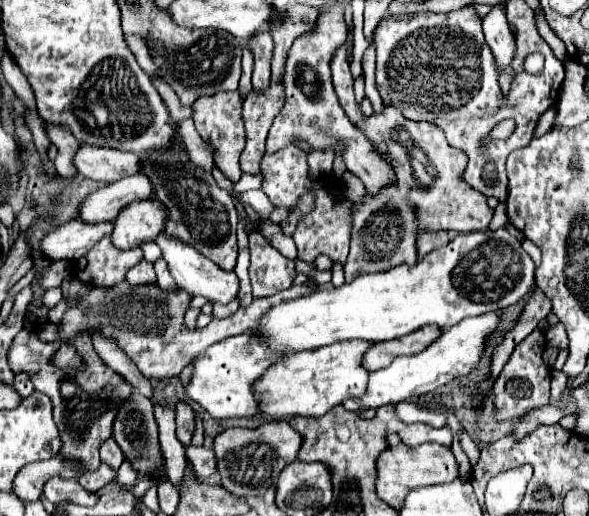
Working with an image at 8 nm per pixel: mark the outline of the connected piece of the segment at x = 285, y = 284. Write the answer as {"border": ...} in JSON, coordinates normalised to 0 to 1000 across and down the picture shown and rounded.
{"border":[[[438,452],[423,455],[423,537],[431,576],[453,576],[494,554],[501,512]]]}

